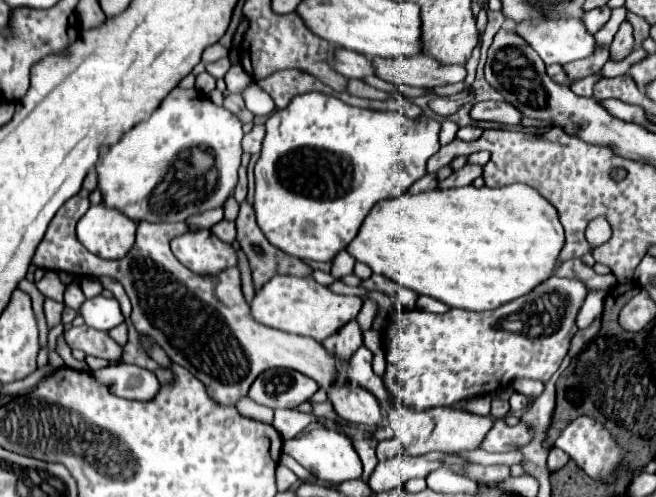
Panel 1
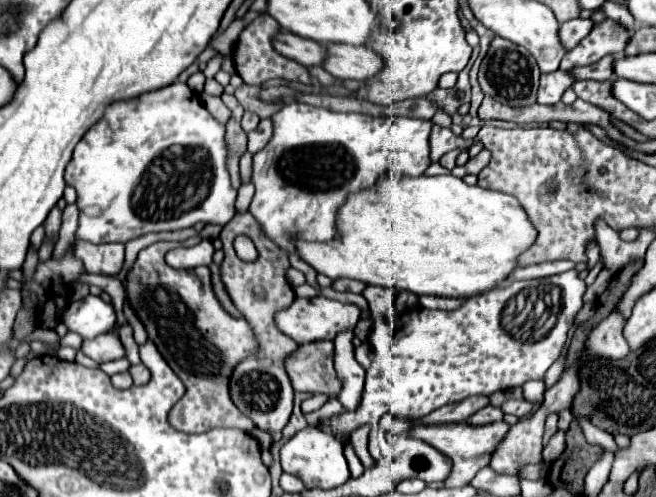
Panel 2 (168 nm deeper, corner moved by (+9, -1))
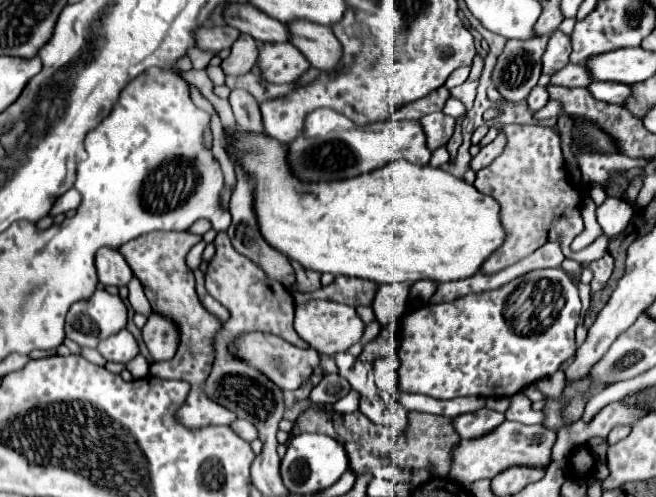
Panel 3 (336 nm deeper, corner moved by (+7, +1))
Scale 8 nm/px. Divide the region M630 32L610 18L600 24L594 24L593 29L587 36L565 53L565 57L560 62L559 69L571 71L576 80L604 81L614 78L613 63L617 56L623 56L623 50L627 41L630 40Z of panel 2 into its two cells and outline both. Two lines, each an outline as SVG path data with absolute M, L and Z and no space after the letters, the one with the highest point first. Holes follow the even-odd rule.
M610 18L594 24L587 36L565 53L559 69L570 71L589 66L607 55L623 56L623 50L630 40L630 32Z
M607 55L601 60L578 69L570 70L574 73L576 80L595 80L604 81L614 78L613 63L615 63L616 55Z

